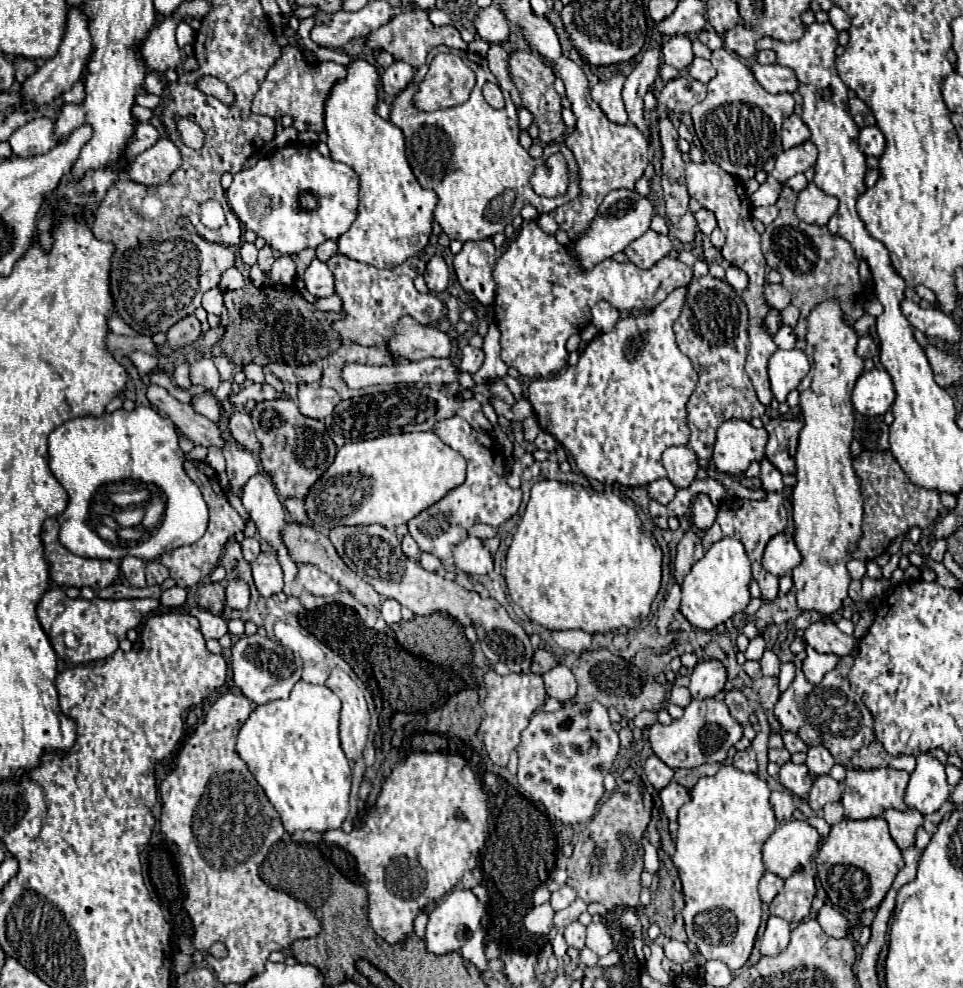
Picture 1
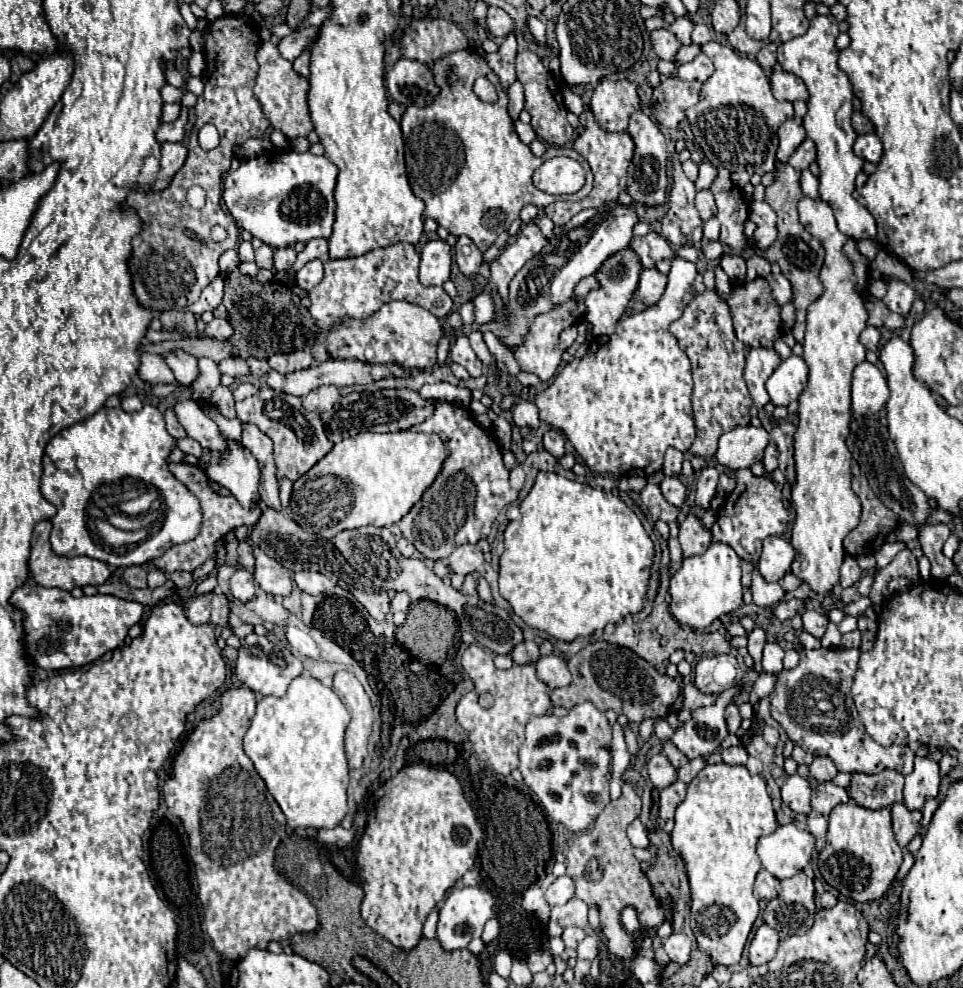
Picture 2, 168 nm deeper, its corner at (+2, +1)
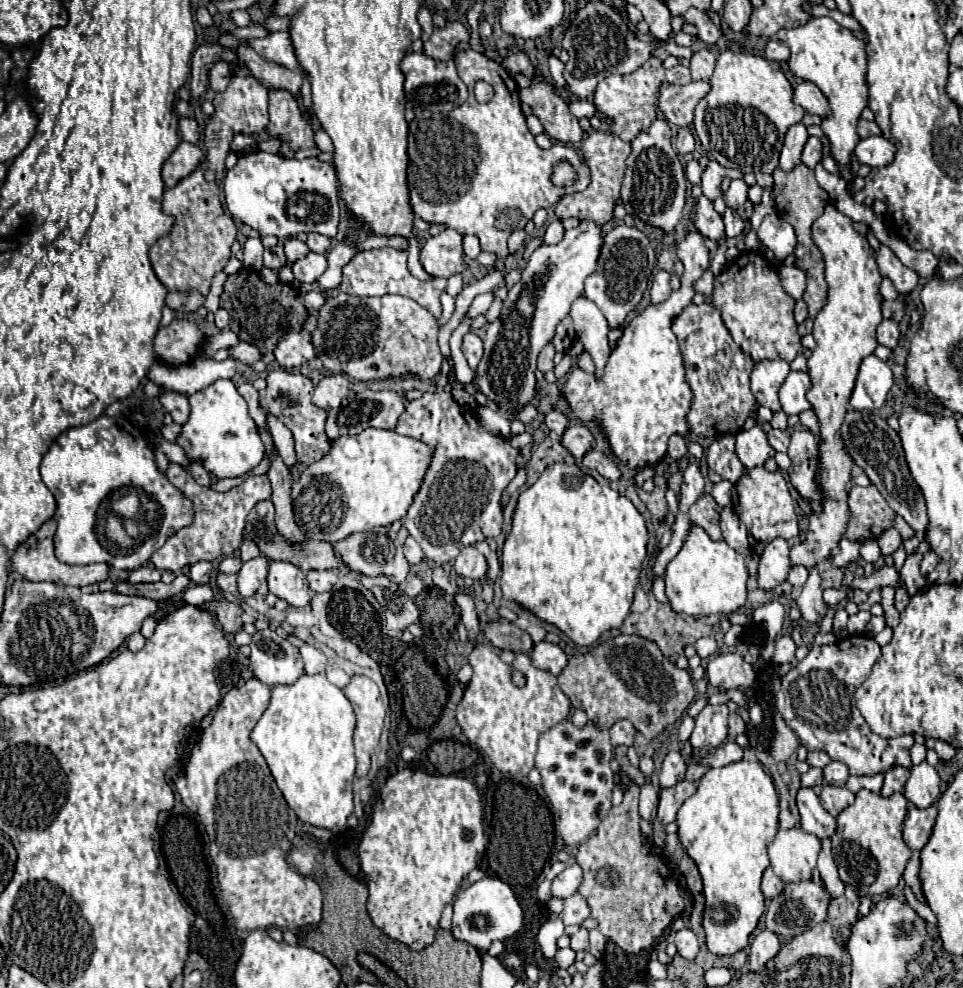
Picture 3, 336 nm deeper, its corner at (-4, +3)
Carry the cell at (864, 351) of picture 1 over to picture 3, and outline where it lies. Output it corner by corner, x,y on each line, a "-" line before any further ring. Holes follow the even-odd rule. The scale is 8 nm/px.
883,319
878,325
878,343
888,349
896,349
898,339
900,339
899,324
891,319

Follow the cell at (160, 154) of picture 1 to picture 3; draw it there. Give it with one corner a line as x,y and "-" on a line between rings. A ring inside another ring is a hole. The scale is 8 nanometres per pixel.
180,141
180,145
174,149
170,159
162,167
162,179
166,189
174,187
180,179
190,175
198,167
202,157
204,157
204,151
198,145

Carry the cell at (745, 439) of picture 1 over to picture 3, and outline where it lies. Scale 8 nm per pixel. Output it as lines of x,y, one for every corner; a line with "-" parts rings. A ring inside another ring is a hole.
754,425
748,431
736,435
736,455
744,467
760,467
766,459
774,457
774,449
768,443
768,437
760,425

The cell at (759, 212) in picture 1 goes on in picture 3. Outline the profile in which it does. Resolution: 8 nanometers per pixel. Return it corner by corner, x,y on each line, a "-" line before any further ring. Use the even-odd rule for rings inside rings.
772,213
766,215
762,225
758,227
758,239
770,249
774,251
778,261
784,261
796,247
796,237
794,237
794,229
792,225
788,225
780,215

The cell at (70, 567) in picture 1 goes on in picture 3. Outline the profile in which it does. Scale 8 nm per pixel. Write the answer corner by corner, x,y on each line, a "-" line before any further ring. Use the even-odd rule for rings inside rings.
48,519
32,537
28,537
14,553
12,567
28,581
52,581
58,585
74,585
84,587
90,583
100,583
108,579
110,567
106,563
92,563
92,565
68,565
56,559
54,555
54,533
56,533
56,521

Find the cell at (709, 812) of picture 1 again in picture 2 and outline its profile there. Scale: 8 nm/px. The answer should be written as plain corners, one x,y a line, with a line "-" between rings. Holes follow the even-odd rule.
706,765
688,785
686,799
678,805
674,828
670,833
673,849
684,859
686,873
692,889
690,927
696,935
698,949
712,957
714,963
736,965
742,957
748,933
759,916
759,899
752,895
754,877
760,871
760,859
756,855
756,843
762,835
770,835
776,829
776,817
766,781
762,775
750,775
744,765

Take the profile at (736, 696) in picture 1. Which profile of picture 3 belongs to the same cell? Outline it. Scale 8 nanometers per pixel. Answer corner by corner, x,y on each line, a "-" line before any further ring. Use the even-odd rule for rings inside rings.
730,713
730,737
734,739
736,735
744,733
744,729
746,729
746,723
742,721
742,717
738,713

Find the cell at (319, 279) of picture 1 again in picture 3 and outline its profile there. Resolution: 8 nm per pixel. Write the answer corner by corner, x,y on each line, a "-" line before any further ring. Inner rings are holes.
308,253
304,259
292,265
292,273
294,273
294,279
300,283
314,283
326,271
326,265
328,265
326,255

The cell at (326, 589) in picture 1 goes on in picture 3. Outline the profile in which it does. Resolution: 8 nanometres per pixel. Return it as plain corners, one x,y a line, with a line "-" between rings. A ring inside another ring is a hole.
308,571
306,577
308,577
308,585
312,591
324,593
324,591
332,589
336,573
334,571

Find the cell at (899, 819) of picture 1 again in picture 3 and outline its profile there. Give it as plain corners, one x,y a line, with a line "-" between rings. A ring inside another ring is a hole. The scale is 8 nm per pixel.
908,803
908,813
904,819
904,841
910,849
920,851
932,833
932,825
936,819
936,807
918,809
916,805

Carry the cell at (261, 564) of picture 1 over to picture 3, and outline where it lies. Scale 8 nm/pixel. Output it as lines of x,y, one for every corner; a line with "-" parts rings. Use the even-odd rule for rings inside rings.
270,561
268,587
276,597
288,601
294,607
306,607
310,603
304,573
296,569
292,563

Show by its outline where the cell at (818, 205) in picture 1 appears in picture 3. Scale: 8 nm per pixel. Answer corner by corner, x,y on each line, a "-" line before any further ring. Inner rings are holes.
832,203
824,207
824,213
812,223
812,237
826,261
826,283
828,301
814,319
814,339
816,349
808,359
808,375
812,379
812,389
806,399
812,403
812,411
820,423
820,443
818,443
818,471
816,483
822,491
820,509
812,511
806,539
794,543
790,549
792,565
804,565
806,569
816,567
820,561
828,561
840,551
840,539
844,537
850,521
848,491
846,485
852,477
854,461
844,449
840,425
848,411
848,401
854,391
854,381
858,367
864,357
872,355
876,349
876,327
882,321
878,293
882,275
878,273
876,255
868,245
866,237
854,231
852,219
840,213

